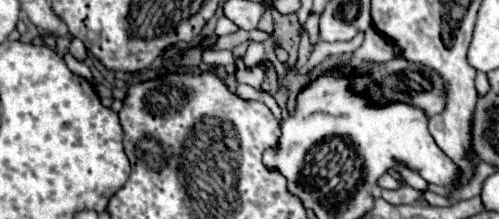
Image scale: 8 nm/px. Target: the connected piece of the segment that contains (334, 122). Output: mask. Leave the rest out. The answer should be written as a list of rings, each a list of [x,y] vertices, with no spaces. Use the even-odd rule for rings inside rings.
[[[348,65],[332,67],[310,81],[298,93],[296,107],[290,117],[282,119],[280,141],[272,149],[264,151],[264,165],[286,177],[288,191],[294,177],[306,177],[302,173],[306,167],[306,153],[316,143],[334,135],[350,141],[350,151],[354,147],[352,159],[360,159],[364,163],[364,181],[368,181],[368,185],[378,185],[378,179],[388,173],[388,169],[394,169],[398,161],[422,175],[428,183],[442,187],[454,185],[458,169],[434,143],[428,131],[428,117],[424,117],[416,105],[404,105],[404,101],[392,101],[392,105],[372,105],[364,93],[352,93],[352,81],[348,81],[344,73],[348,73]]]

